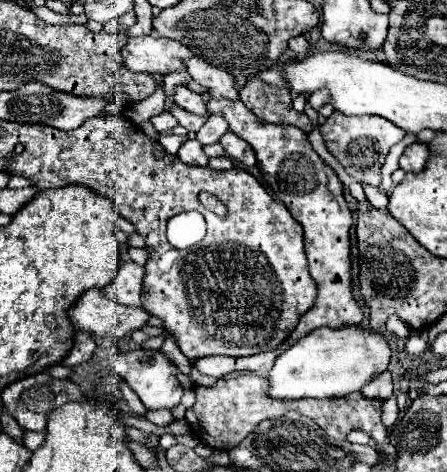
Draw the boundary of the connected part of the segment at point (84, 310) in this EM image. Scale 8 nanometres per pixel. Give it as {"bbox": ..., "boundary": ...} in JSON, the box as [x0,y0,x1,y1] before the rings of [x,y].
{"bbox":[68,289,150,337],"boundary":[[[104,289],[86,291],[68,311],[76,329],[96,337],[124,337],[146,325],[150,313],[142,307],[124,307],[110,301]]]}

